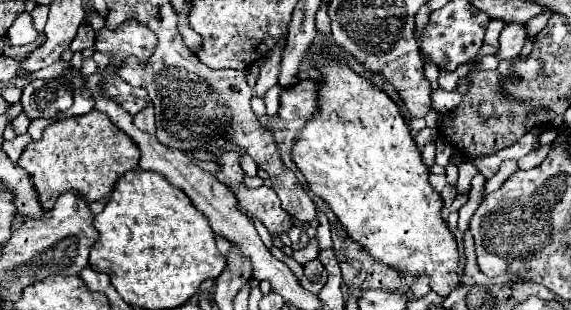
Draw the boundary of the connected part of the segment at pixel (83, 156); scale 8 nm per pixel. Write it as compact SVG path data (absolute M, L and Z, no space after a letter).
M91 111L87 115L59 119L45 127L43 137L29 143L17 163L29 173L39 193L41 207L49 211L63 191L79 193L89 203L107 199L117 179L137 167L139 147L127 137L127 133L117 129L105 113Z

